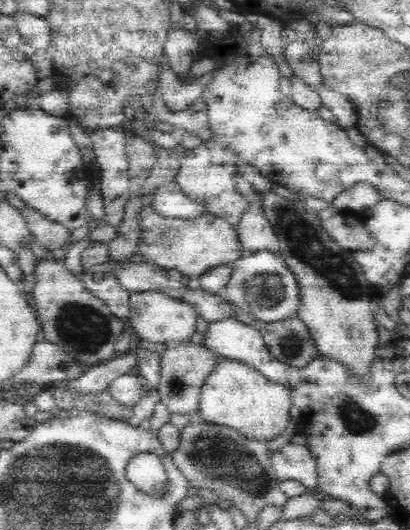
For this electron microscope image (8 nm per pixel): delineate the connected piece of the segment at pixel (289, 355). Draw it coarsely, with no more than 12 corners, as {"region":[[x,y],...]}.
{"region":[[237,309],[260,331],[272,357],[305,368],[318,352],[298,315],[266,323]]}

